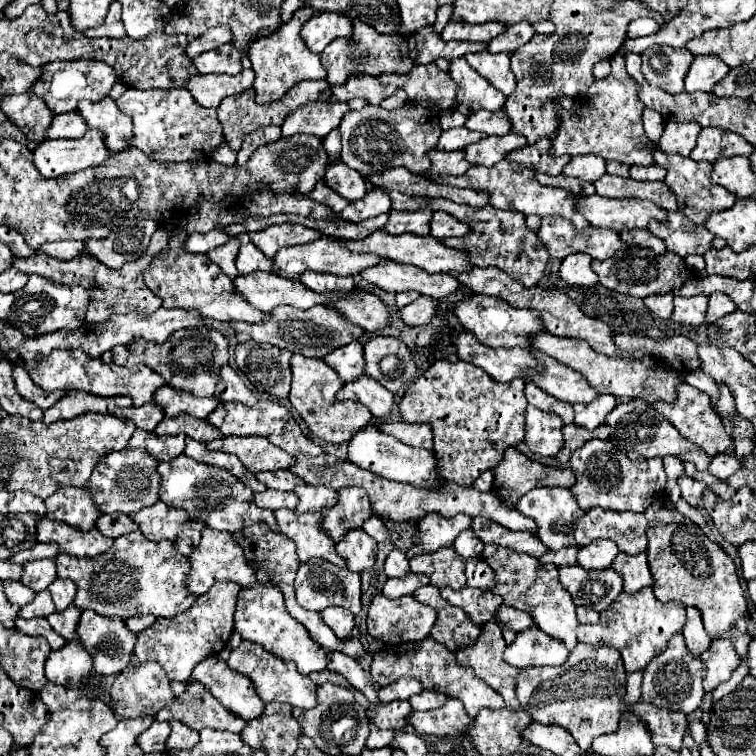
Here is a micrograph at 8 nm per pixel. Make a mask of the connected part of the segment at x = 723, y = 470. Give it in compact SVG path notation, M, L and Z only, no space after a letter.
M721 453L721 455L715 455L709 463L709 473L719 477L721 481L725 481L731 473L735 473L737 469L741 467L741 461L735 459L733 455L727 455L727 453Z

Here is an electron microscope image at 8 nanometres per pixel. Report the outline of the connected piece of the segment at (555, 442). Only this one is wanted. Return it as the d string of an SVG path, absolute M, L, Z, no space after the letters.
M527 405L525 411L527 419L527 433L525 443L535 455L557 455L563 447L563 433L561 433L561 419L551 411L541 411L533 405Z

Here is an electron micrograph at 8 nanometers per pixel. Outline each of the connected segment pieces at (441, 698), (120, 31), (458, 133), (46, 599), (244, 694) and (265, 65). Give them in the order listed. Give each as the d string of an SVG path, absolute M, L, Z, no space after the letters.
M423 691L419 695L413 695L413 699L409 699L409 703L413 705L413 709L435 709L435 707L441 707L445 703L445 695L441 695L439 691Z
M113 1L111 7L109 7L109 15L105 17L103 25L85 31L85 35L91 37L91 39L99 39L99 37L117 37L119 39L119 37L123 37L125 27L121 23L121 3Z
M467 127L449 129L449 131L443 131L443 133L441 133L439 143L437 143L437 149L441 149L441 151L465 149L467 145L471 145L471 143L475 143L475 141L481 141L483 137L487 137L487 135L481 135L479 131L471 131L471 129L467 129Z
M41 591L35 595L35 599L31 603L27 603L25 607L21 607L19 617L23 619L33 619L33 617L47 617L55 613L55 605L51 601L51 595L47 591Z
M217 657L203 659L195 667L191 679L209 687L209 691L217 695L217 699L229 711L243 717L245 721L251 721L263 713L265 703L255 693L255 687L249 677L233 671L225 661Z
M301 7L301 11L295 11L293 19L287 21L279 31L275 31L271 37L261 37L255 39L247 51L251 63L253 63L253 71L255 71L255 91L257 91L257 103L271 103L281 99L293 85L297 85L299 81L305 79L325 79L327 73L319 61L319 55L311 53L299 31L303 27L305 21L309 21L315 15L315 11L311 7Z

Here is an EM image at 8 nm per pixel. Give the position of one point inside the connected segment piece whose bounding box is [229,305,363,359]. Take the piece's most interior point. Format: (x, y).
(315, 332)

